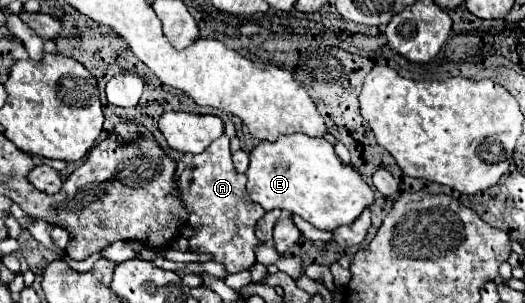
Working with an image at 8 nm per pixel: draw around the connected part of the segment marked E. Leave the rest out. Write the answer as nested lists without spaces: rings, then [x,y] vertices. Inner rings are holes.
[[[303,133],[279,135],[275,143],[261,141],[249,153],[247,193],[265,211],[285,209],[301,215],[317,229],[333,231],[355,221],[363,209],[375,203],[375,193],[363,181],[361,173],[343,163],[329,141],[323,137],[307,137]]]

